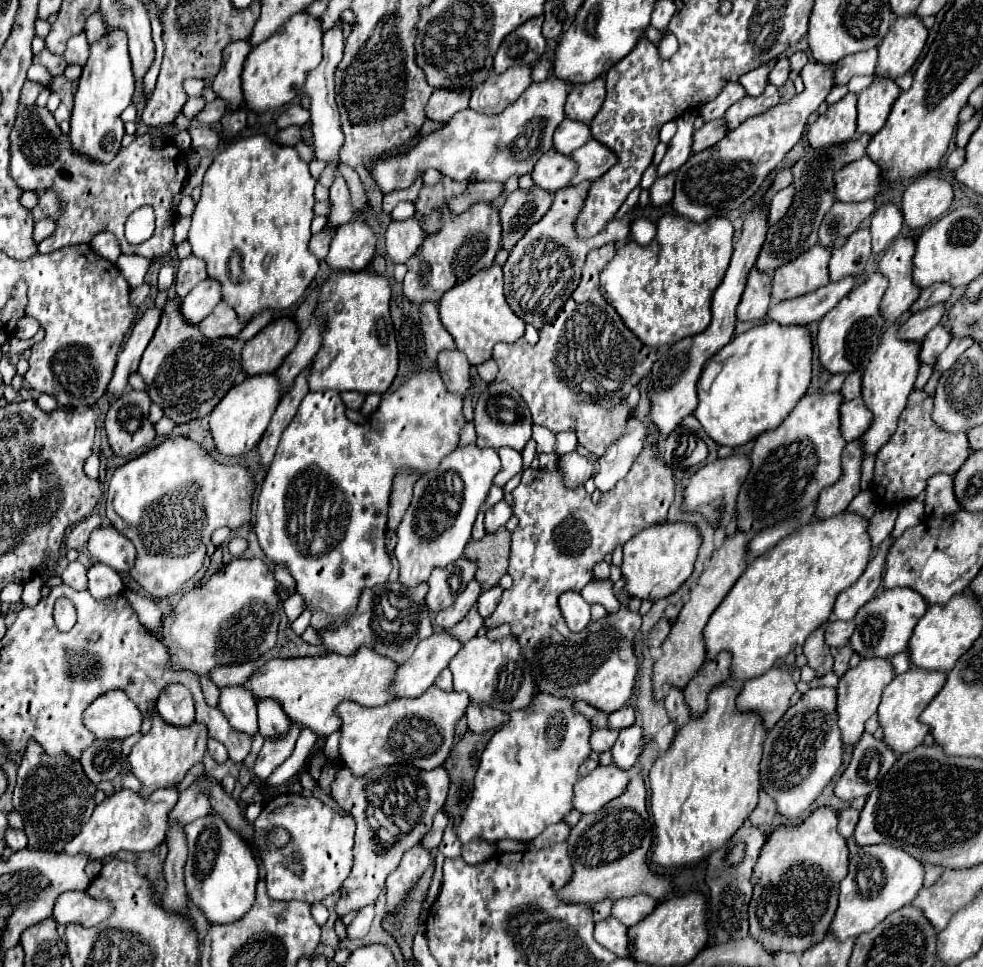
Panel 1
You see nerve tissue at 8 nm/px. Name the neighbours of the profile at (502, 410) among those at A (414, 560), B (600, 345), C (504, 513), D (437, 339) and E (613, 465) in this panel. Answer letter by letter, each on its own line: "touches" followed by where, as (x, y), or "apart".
A: touches (485, 447)
B: touches (520, 395)
C: apart
D: apart
E: apart

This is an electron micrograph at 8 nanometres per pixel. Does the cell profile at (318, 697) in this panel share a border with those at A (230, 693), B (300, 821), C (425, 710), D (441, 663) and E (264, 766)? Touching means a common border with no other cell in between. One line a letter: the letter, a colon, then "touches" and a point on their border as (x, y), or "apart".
A: touches (250, 691)
B: apart
C: touches (359, 704)
D: touches (394, 681)
E: touches (296, 723)

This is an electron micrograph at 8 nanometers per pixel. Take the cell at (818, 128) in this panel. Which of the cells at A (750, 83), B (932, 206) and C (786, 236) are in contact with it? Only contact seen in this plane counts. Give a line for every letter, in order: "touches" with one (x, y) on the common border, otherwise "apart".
A: apart
B: apart
C: touches (831, 144)

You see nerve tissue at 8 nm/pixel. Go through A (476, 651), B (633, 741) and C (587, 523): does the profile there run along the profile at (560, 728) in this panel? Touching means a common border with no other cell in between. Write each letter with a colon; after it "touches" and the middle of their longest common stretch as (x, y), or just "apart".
A: touches (527, 707)
B: apart
C: touches (558, 695)

